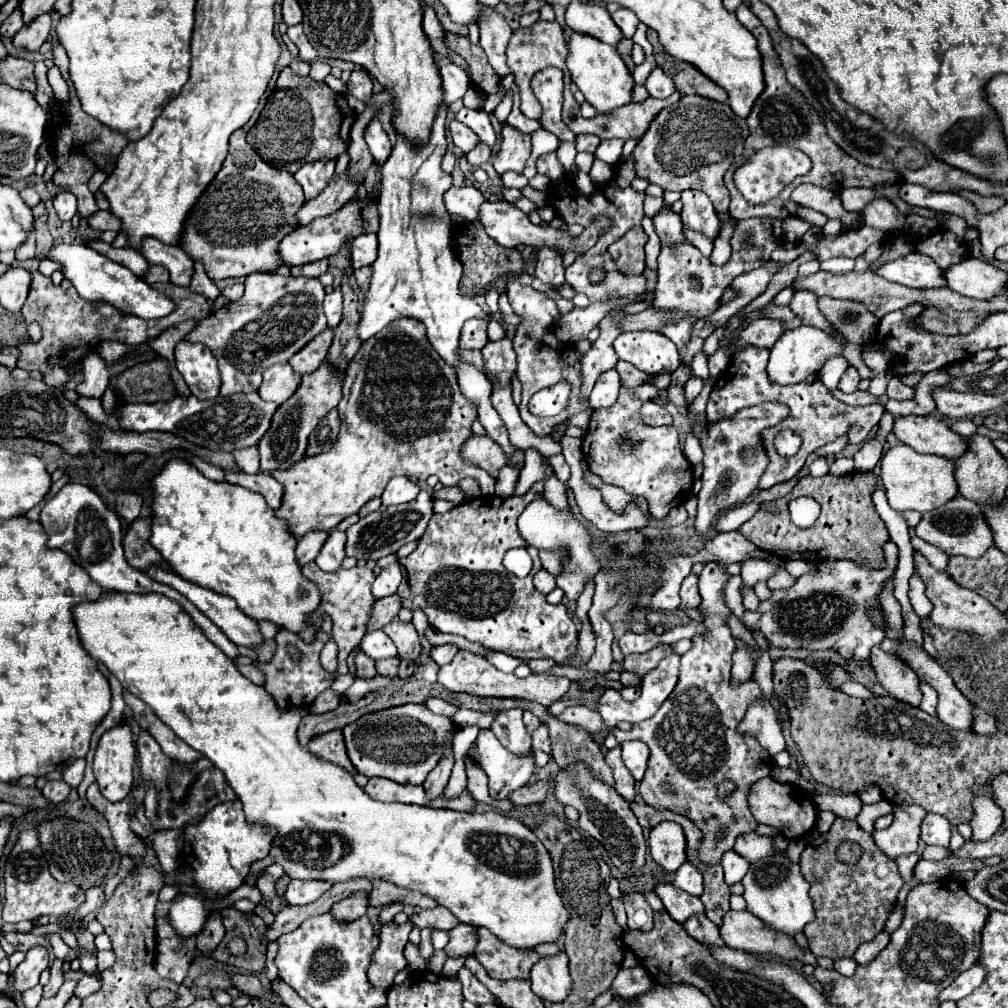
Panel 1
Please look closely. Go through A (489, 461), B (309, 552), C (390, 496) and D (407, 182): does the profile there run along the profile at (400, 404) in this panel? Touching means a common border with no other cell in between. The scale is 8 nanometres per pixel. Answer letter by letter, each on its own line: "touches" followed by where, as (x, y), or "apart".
A: touches (474, 463)
B: touches (313, 530)
C: touches (390, 479)
D: touches (435, 351)

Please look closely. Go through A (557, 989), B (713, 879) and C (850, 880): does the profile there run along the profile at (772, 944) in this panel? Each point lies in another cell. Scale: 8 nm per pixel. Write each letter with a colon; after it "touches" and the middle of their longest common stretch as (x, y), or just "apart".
A: apart
B: touches (722, 918)
C: touches (811, 952)

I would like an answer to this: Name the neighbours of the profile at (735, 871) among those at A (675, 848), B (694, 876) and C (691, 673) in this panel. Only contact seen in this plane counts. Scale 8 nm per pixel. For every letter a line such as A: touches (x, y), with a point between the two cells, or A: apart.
A: apart
B: apart
C: touches (724, 853)

